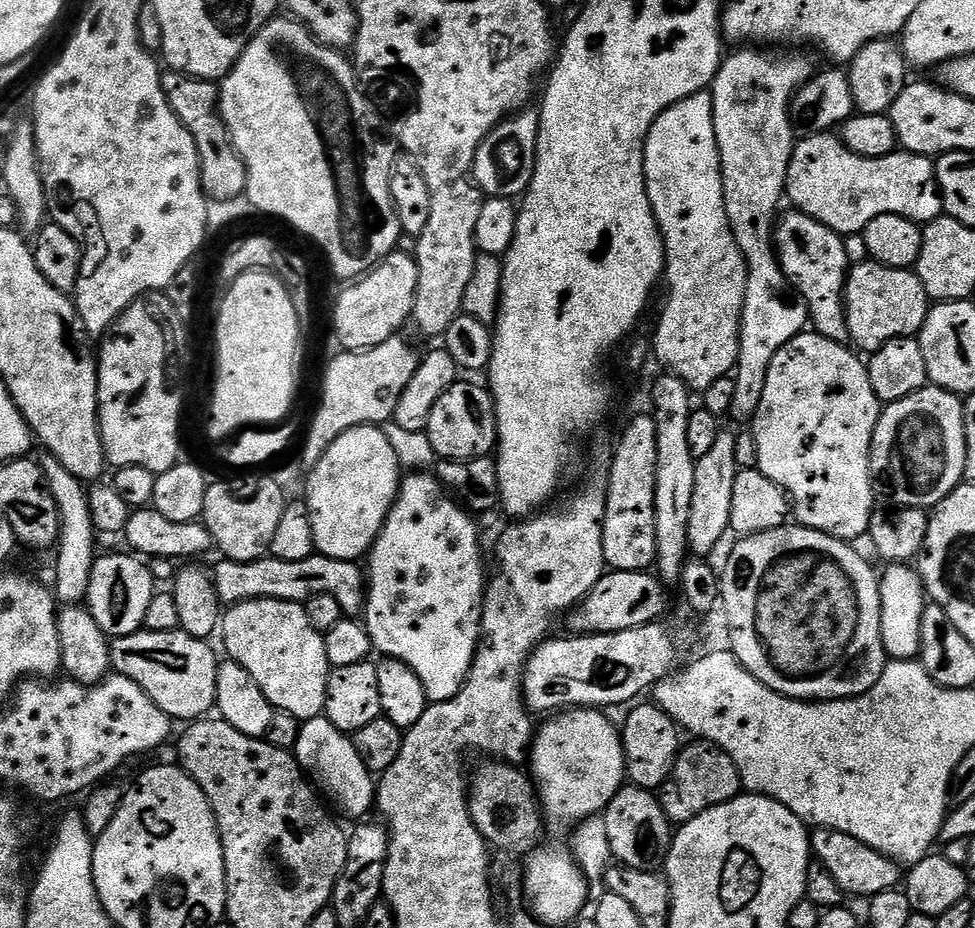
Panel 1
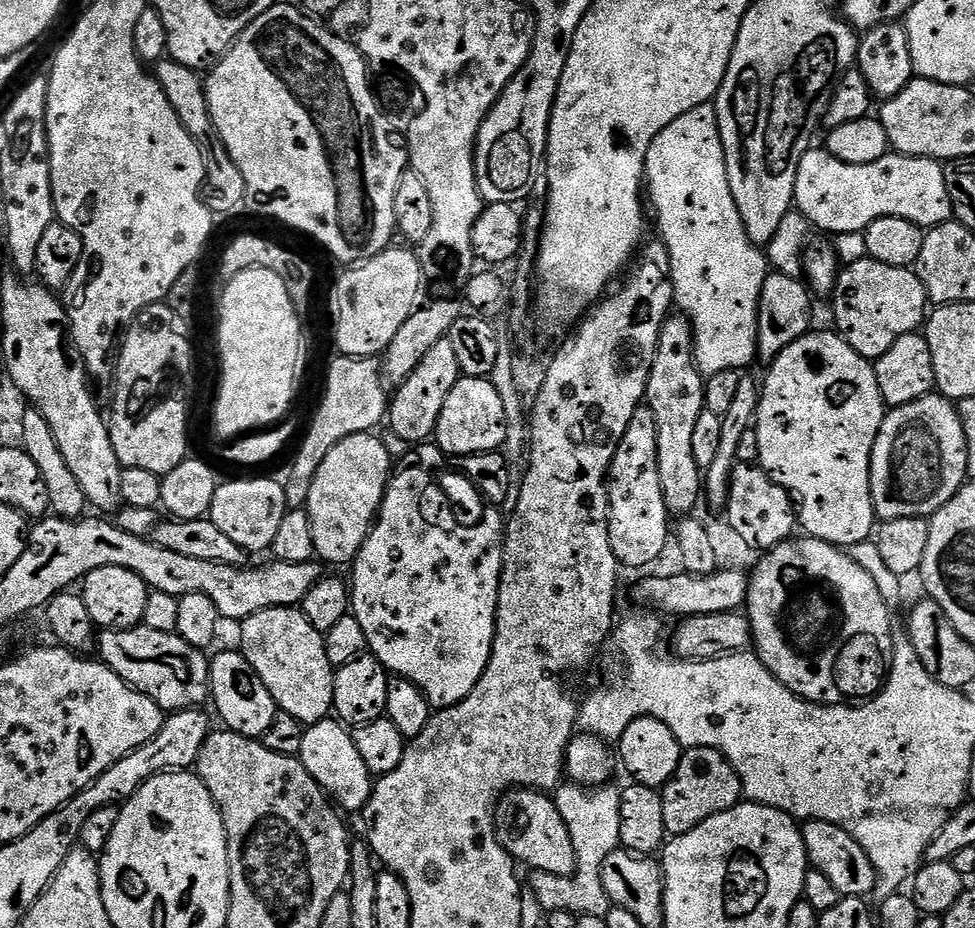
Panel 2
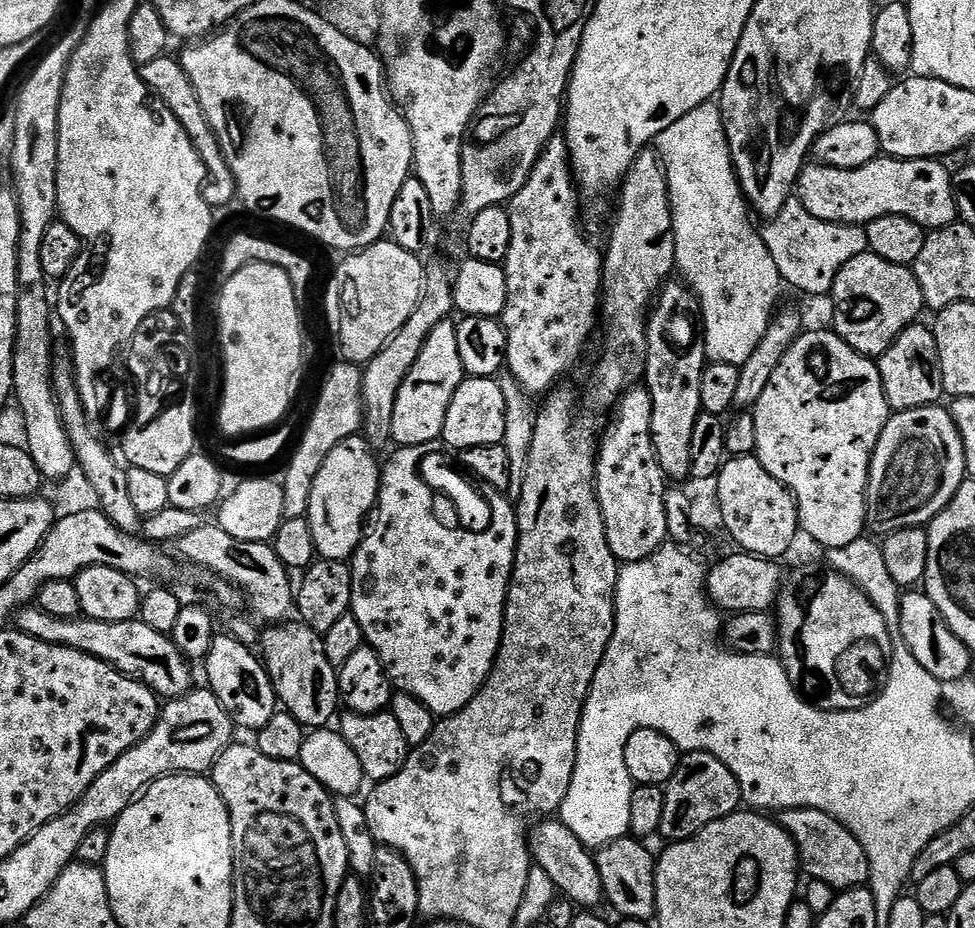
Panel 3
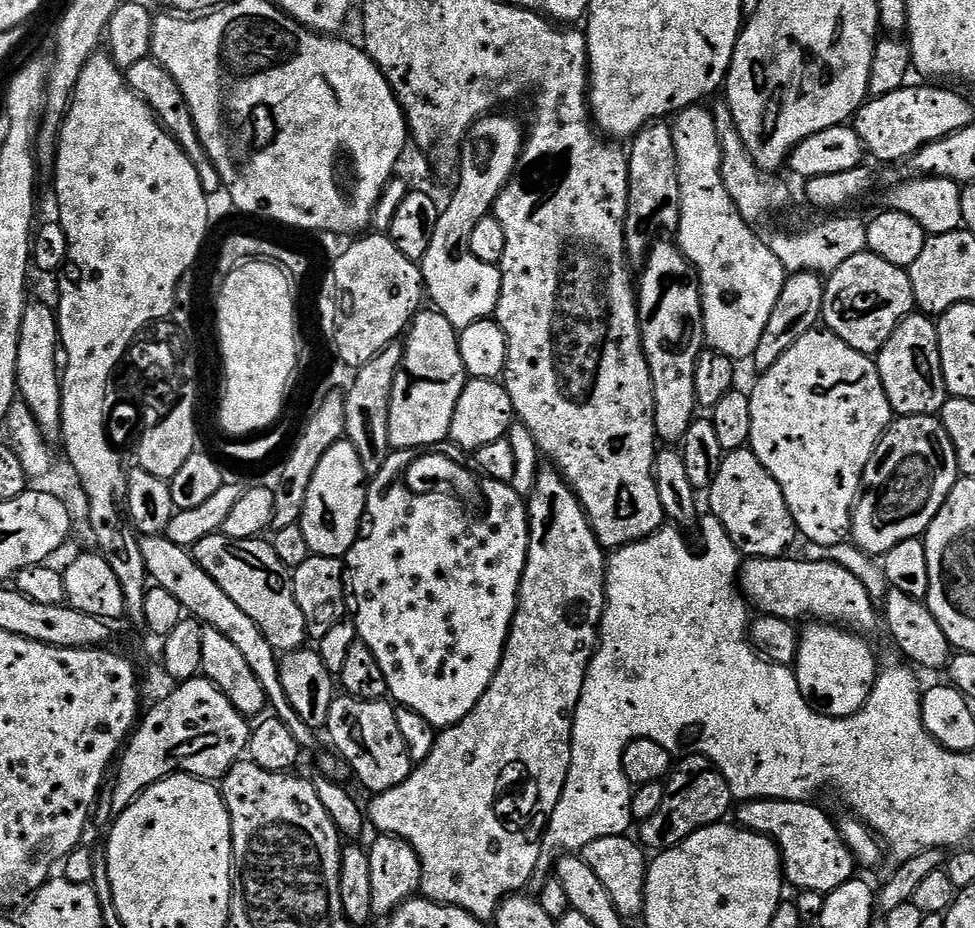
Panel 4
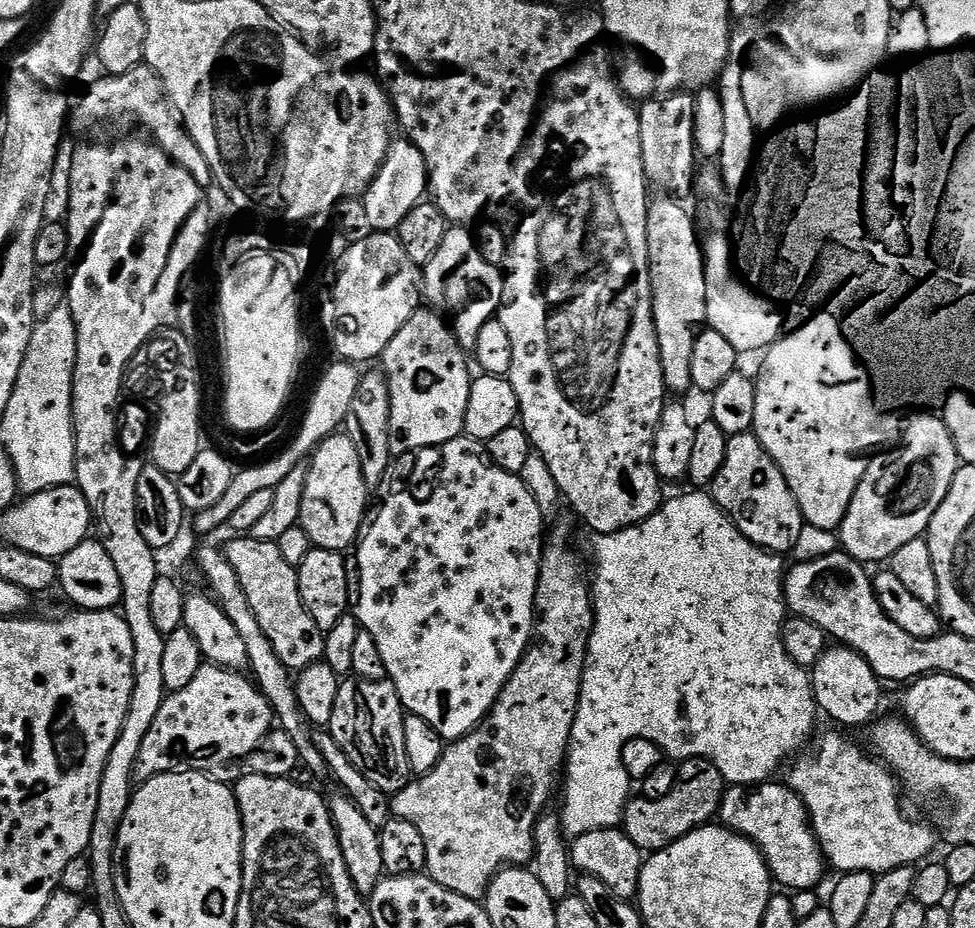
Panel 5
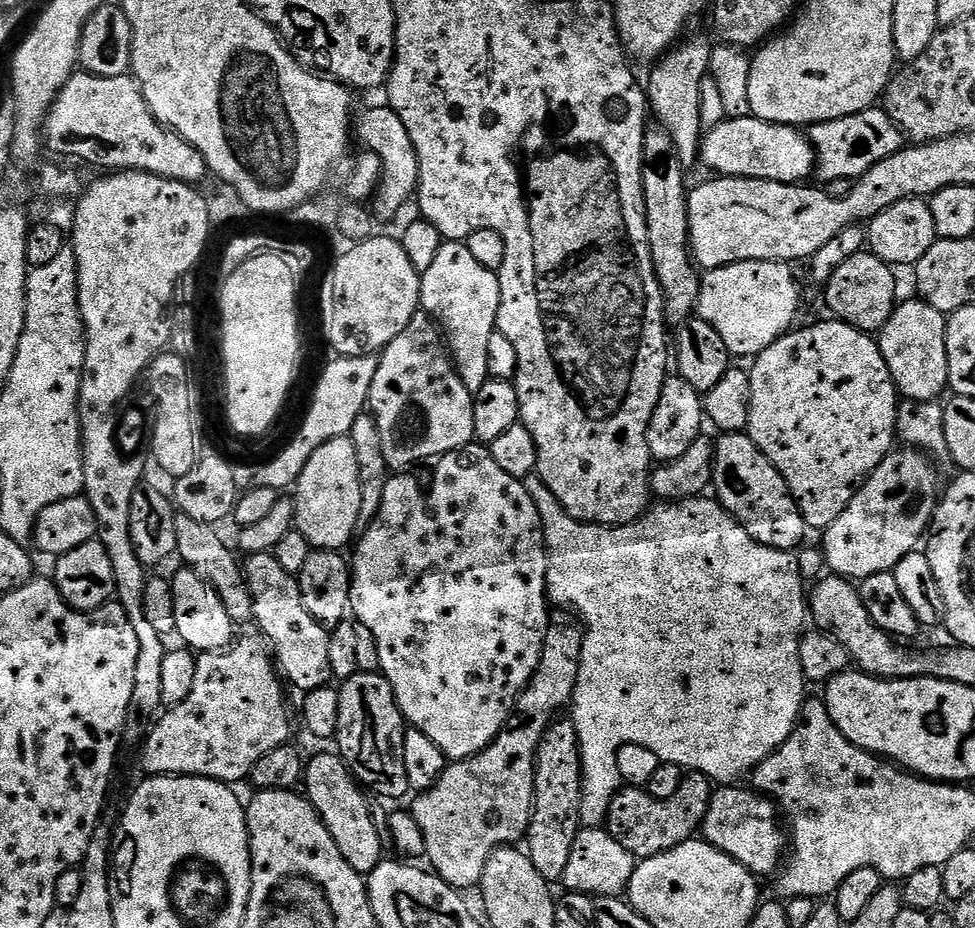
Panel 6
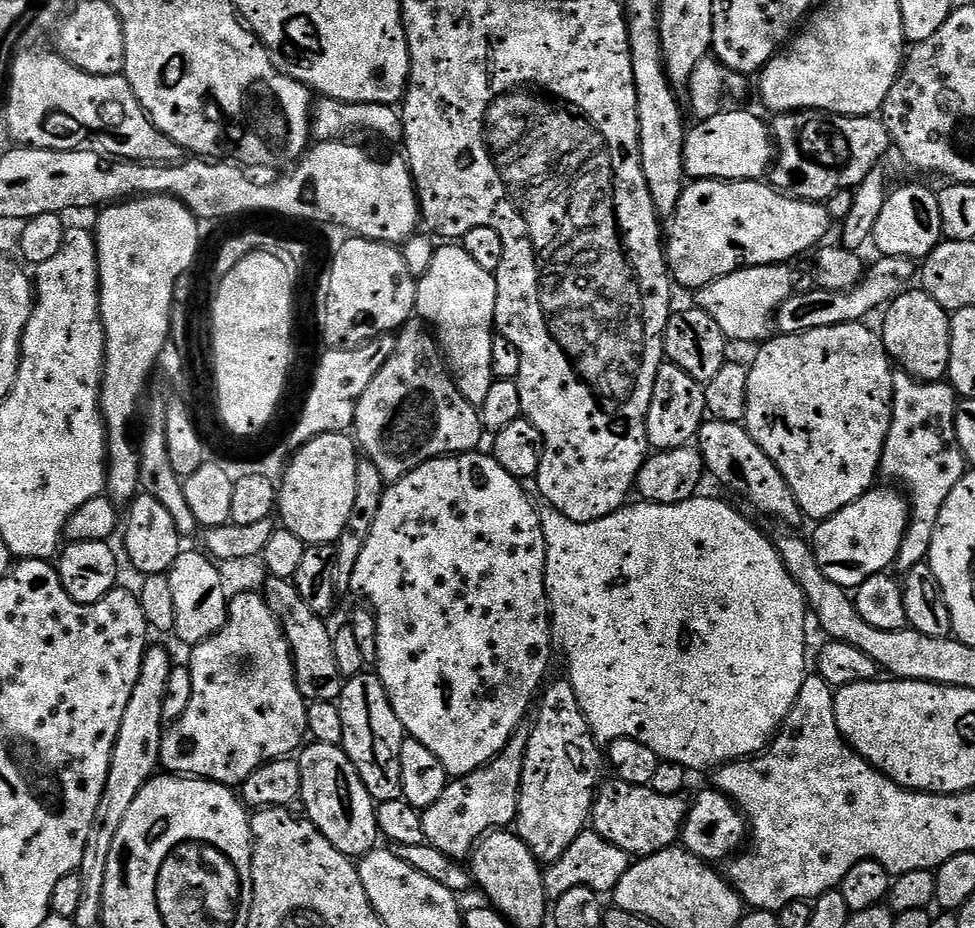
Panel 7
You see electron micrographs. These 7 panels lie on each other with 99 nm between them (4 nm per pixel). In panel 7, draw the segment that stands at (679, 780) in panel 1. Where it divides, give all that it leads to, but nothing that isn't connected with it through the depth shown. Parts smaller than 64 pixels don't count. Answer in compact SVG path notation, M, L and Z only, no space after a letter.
M615 778L597 791L592 804L591 831L597 832L606 842L618 846L629 857L653 856L673 847L681 839L684 820L688 817L689 801L683 795L658 794L650 786L622 782Z

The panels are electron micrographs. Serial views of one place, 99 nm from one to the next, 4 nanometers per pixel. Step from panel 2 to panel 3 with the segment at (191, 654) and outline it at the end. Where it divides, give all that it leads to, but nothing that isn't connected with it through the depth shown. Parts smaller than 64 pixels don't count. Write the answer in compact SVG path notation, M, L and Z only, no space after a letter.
M29 606L27 608L21 608L16 613L14 617L14 628L15 631L26 634L35 640L41 640L47 644L62 646L70 650L78 650L82 654L97 656L99 660L106 662L110 667L118 669L123 676L129 676L131 680L140 681L147 688L152 689L157 697L160 698L184 696L194 684L194 681L192 681L193 665L174 646L171 635L150 630L150 626L143 624L139 618L127 620L126 622L98 622L97 620L89 620L87 618L63 620L62 618L54 618L50 614L46 614L38 606Z

